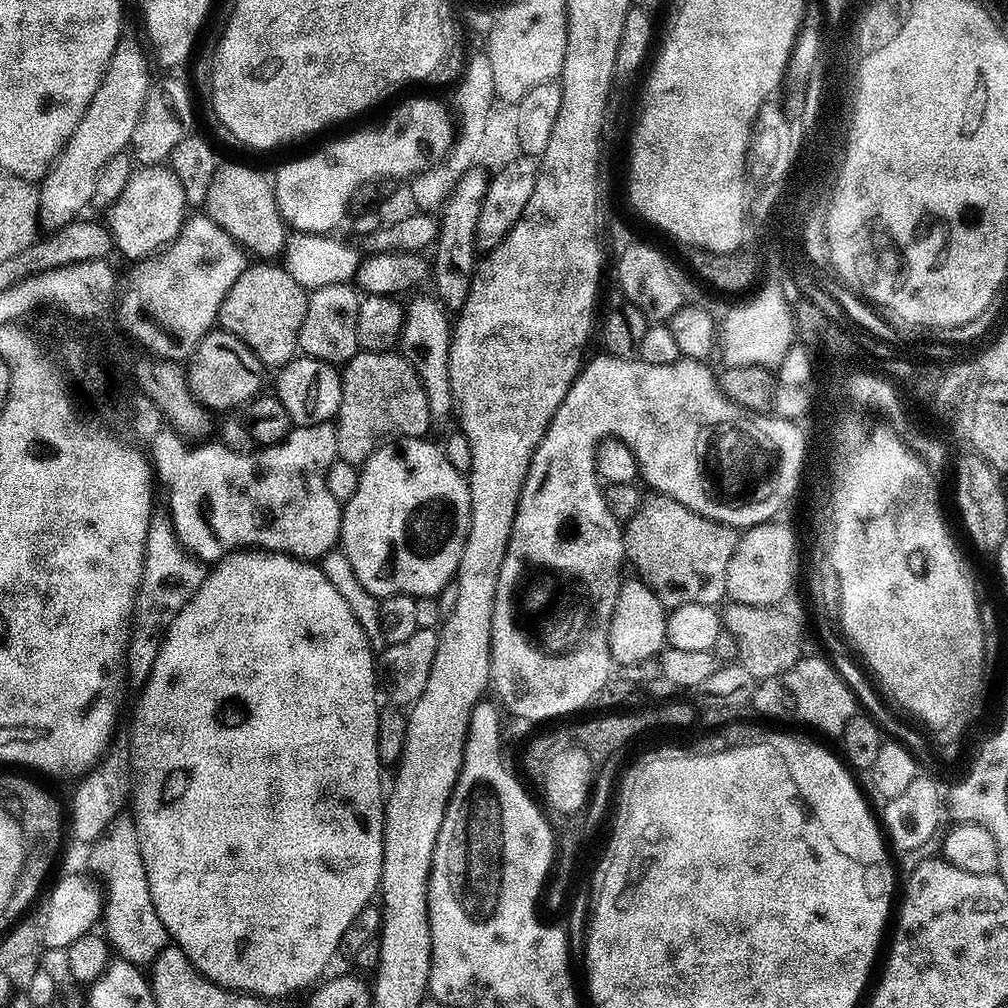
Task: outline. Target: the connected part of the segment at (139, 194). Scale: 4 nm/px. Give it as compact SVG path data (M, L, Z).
M141 167L130 178L126 194L122 194L122 198L118 198L118 202L111 205L107 212L106 223L118 252L128 262L139 262L160 255L169 244L180 237L190 216L190 205L186 190L172 173L171 167Z

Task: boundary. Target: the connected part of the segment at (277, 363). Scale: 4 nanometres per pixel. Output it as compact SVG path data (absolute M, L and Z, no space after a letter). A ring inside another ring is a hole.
M256 262L244 271L242 278L238 278L238 282L234 282L234 286L230 290L230 294L226 294L226 302L222 302L220 307L220 319L218 321L219 327L225 332L234 334L242 342L246 342L246 346L250 346L252 352L255 352L256 357L269 369L279 370L285 368L292 360L297 359L300 352L300 335L302 334L302 322L306 322L306 310L308 309L308 298L310 295L309 289L304 288L293 276L288 272L287 267L280 266L272 262Z

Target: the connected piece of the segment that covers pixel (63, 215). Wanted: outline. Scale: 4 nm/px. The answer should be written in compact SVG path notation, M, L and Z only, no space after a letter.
M121 43L112 55L112 65L100 83L98 94L94 94L94 102L90 102L90 110L86 110L78 130L74 130L70 142L39 185L38 220L43 227L45 224L52 228L48 230L66 228L81 215L83 208L93 207L98 178L106 170L106 162L132 148L134 130L138 130L138 122L144 117L149 91L148 60L143 50L136 44Z

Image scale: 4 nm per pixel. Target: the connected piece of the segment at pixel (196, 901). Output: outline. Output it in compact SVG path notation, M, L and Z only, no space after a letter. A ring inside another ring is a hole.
M252 550L252 551L249 551L249 552L248 552L248 553L247 553L247 554L233 554L233 555L231 555L231 556L229 556L229 557L227 557L227 559L225 559L225 560L224 560L224 561L223 561L223 563L221 563L221 564L220 564L220 565L219 565L219 567L217 567L217 568L216 568L216 569L215 569L215 571L213 571L213 572L216 572L216 573L214 573L214 574L213 574L213 576L212 576L212 577L210 577L210 578L209 578L209 580L208 580L208 581L206 581L206 582L205 582L205 584L204 584L204 581L203 581L203 583L201 583L201 584L200 584L200 585L199 585L199 588L198 588L198 591L197 591L197 592L196 592L196 593L195 593L195 595L193 595L193 597L192 597L192 603L191 603L191 604L189 604L189 605L188 605L188 607L187 607L187 609L186 609L186 611L185 611L185 612L184 612L184 613L183 613L183 614L181 614L181 615L180 615L180 616L179 616L179 618L178 618L178 619L176 619L176 622L175 622L175 624L173 624L173 625L172 625L172 627L171 627L171 628L169 628L169 629L168 629L168 631L167 631L167 633L166 633L166 639L165 639L165 642L164 642L164 645L163 645L163 646L162 646L162 650L161 650L161 651L160 651L160 657L159 657L159 658L158 658L158 662L157 662L157 663L156 663L156 665L155 665L155 666L154 666L154 670L153 670L153 671L152 671L152 674L151 674L151 676L150 676L150 678L149 678L149 679L148 679L148 682L147 682L147 684L145 684L145 685L143 685L143 688L142 688L142 692L144 692L144 694L143 694L143 695L142 695L142 696L141 696L141 698L140 698L140 705L138 705L138 706L137 706L137 708L136 708L136 721L134 721L134 722L133 722L133 724L132 724L132 748L131 748L131 747L130 747L130 755L131 755L131 757L132 757L132 770L133 770L133 773L134 773L134 801L135 801L135 800L136 800L136 812L135 812L135 811L134 811L134 819L135 819L135 822L136 822L136 833L137 833L137 834L138 834L138 838L139 838L139 839L140 839L140 853L141 853L141 854L142 854L142 858L143 858L143 859L144 859L144 865L145 865L145 866L146 866L146 874L147 874L147 875L148 875L148 881L149 881L149 882L150 882L150 894L151 894L151 895L152 895L152 897L153 897L153 898L154 898L154 906L155 906L155 907L156 907L156 913L157 913L157 914L158 914L158 918L162 918L162 926L166 926L166 930L167 930L167 931L168 931L168 935L169 935L169 937L171 937L171 939L172 939L172 940L173 940L173 941L174 941L174 944L175 944L175 947L177 947L177 948L180 948L180 949L182 949L182 951L184 951L184 953L185 953L185 954L187 954L187 955L188 955L188 957L189 957L189 958L190 958L190 962L191 962L191 963L192 963L192 964L193 964L193 966L195 966L195 968L196 968L196 969L197 969L197 970L199 970L199 971L200 971L200 973L201 973L201 974L203 974L203 976L204 976L204 979L205 979L205 980L211 980L211 981L212 981L212 983L213 983L213 984L216 984L216 985L218 985L218 987L219 987L219 988L226 988L226 989L228 989L228 991L230 991L230 992L239 992L239 993L241 993L241 994L243 994L243 995L246 995L246 996L254 996L254 997L257 997L257 998L259 998L259 999L261 999L261 1000L263 1000L263 1001L265 1001L265 1002L271 1002L271 1000L280 1000L280 999L282 999L282 998L283 998L283 996L284 996L284 995L286 995L286 994L287 994L287 992L304 992L304 991L306 991L306 992L305 992L305 993L307 993L307 992L308 992L308 991L309 991L309 990L312 990L312 989L315 989L315 988L316 988L316 987L317 987L317 985L319 985L319 984L320 984L320 983L321 983L321 981L323 981L323 980L324 980L324 979L325 979L325 976L324 976L324 971L326 971L326 970L327 970L327 968L328 968L328 967L330 967L330 966L331 966L331 964L332 964L332 959L334 959L334 958L335 958L335 956L336 956L336 955L338 955L338 954L339 954L339 952L340 952L340 947L341 947L341 948L342 948L342 949L343 949L343 948L344 948L344 947L345 947L345 944L346 944L346 941L347 941L347 938L348 938L348 932L349 932L349 931L350 931L350 929L351 929L351 928L354 928L354 927L357 927L357 924L358 924L358 921L359 921L359 920L356 920L356 919L358 919L358 918L359 918L359 916L360 916L360 915L362 915L362 914L363 914L363 912L364 912L364 911L366 911L366 910L367 910L367 908L368 908L368 903L370 903L370 902L371 902L371 900L372 900L372 899L374 899L374 898L375 898L375 896L376 896L376 899L377 899L377 896L378 896L378 893L379 893L379 892L380 892L380 891L381 891L381 888L382 888L382 881L383 881L383 879L384 879L384 821L385 821L385 819L386 819L386 791L385 791L385 792L384 792L384 772L385 772L385 769L384 769L384 768L383 768L383 767L382 767L382 765L381 765L381 762L380 762L380 713L381 713L381 711L382 711L382 704L379 704L379 702L378 702L378 701L376 701L376 664L377 664L377 668L378 668L378 656L375 656L375 654L374 654L374 653L372 653L372 648L374 648L374 644L373 644L373 641L371 641L371 640L369 640L369 638L368 638L368 636L367 636L367 635L366 635L366 634L365 634L365 633L364 633L364 627L363 627L363 626L362 626L362 625L361 625L361 624L360 624L360 623L359 623L359 622L358 622L358 618L357 618L357 617L356 617L356 616L355 616L355 614L353 614L353 612L352 612L352 611L351 611L351 610L350 610L350 606L349 606L349 605L348 605L348 603L347 603L347 602L346 602L346 598L342 598L342 594L338 594L338 590L334 590L334 586L333 586L333 585L332 585L332 583L331 583L331 582L330 582L330 578L326 578L326 574L325 574L325 573L324 573L324 570L323 570L323 567L320 567L320 566L317 566L317 565L316 565L316 564L315 564L315 563L312 563L312 562L309 562L309 561L307 561L307 560L295 560L295 558L294 558L294 557L292 557L292 556L282 556L282 555L279 555L279 554L261 554L261 553L260 553L260 552L259 552L259 551L256 551L256 550Z

